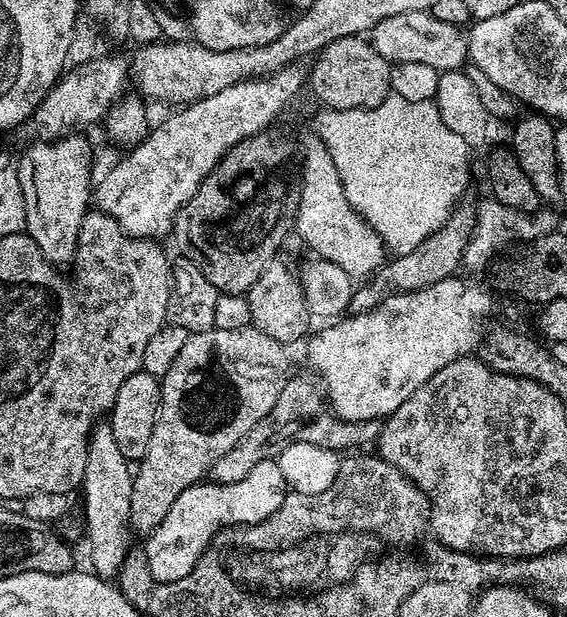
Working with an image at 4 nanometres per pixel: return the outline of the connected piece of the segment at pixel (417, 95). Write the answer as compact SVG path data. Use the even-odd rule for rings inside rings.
M405 63L402 67L395 67L391 70L391 88L394 96L413 99L414 101L426 101L432 96L431 89L439 85L439 97L437 104L441 111L441 119L445 119L445 127L449 131L461 135L465 139L468 147L483 145L487 141L487 132L493 126L493 118L485 111L485 106L481 104L480 97L477 96L477 90L473 83L469 83L466 72L447 71L440 74L425 63ZM439 77L443 77L439 81ZM415 81L427 81L427 85L418 85Z

